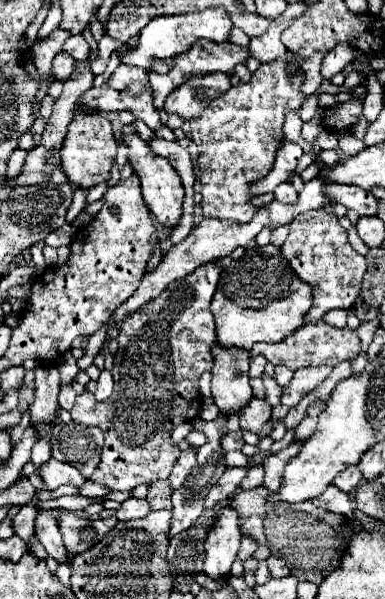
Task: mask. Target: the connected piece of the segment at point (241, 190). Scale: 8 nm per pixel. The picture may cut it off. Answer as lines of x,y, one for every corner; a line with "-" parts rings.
278,58
270,64
262,64
252,74
250,82
238,82
226,94
222,94
220,98
214,98
210,102
210,108
204,112
204,116
192,118
192,138
200,150
198,152
198,168
202,172
200,206
202,206
204,218
230,218
240,224
246,224
256,216
258,206
252,204
256,196
250,190
254,182
266,178
266,174
274,166
276,152
284,140
284,134
282,134
284,116
288,112
298,112
302,108
302,100
306,98
306,94
302,94
300,90
302,82
304,82
304,72
298,70
294,74
288,74
288,62
284,58

